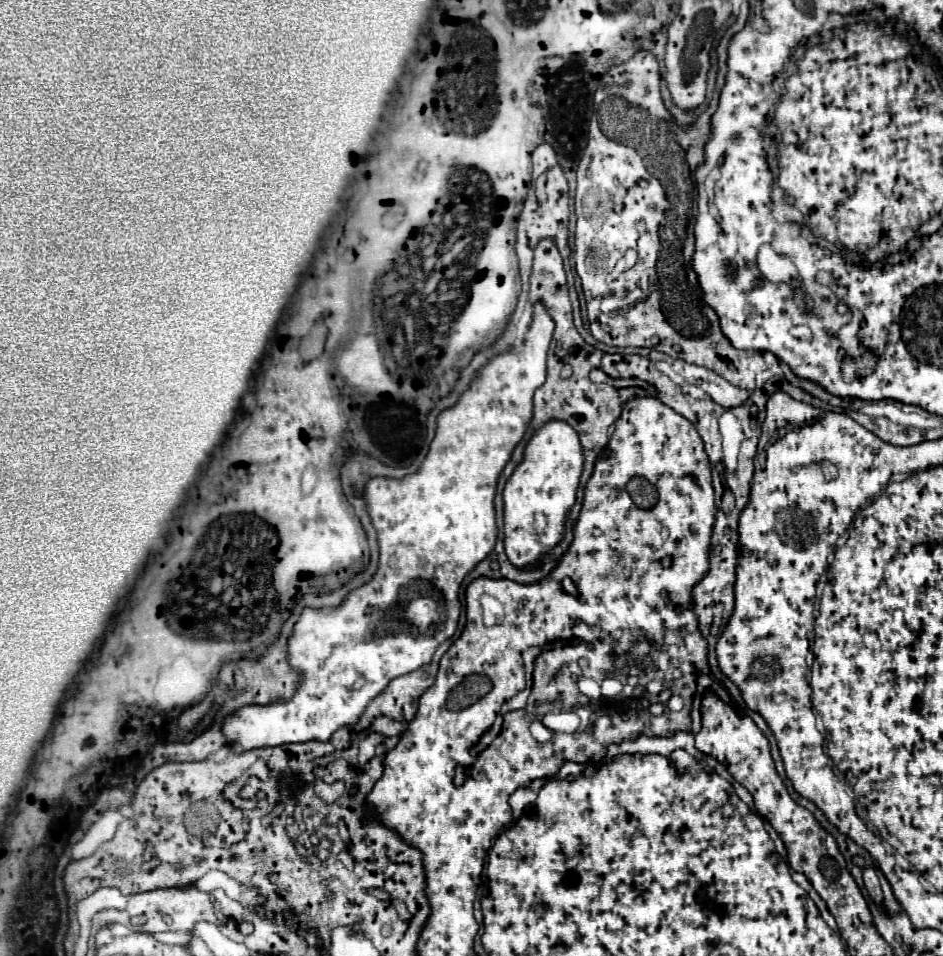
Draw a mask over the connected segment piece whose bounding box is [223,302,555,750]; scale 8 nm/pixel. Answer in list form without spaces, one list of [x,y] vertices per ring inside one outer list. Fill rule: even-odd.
[[[537,302],[533,306],[533,322],[523,342],[515,350],[495,356],[477,374],[459,402],[439,414],[437,434],[417,474],[401,480],[371,478],[367,482],[365,500],[381,550],[379,570],[373,580],[351,592],[337,610],[303,610],[289,640],[289,664],[299,668],[303,674],[299,690],[287,702],[273,702],[271,706],[243,706],[239,714],[225,718],[223,734],[231,740],[231,744],[241,746],[243,750],[253,750],[307,740],[327,742],[335,730],[359,722],[367,704],[377,698],[393,678],[429,664],[437,646],[455,634],[461,612],[457,598],[459,586],[495,546],[497,524],[493,498],[497,492],[497,478],[531,422],[531,398],[545,382],[547,346],[551,344],[553,328],[555,324],[551,322],[547,310],[543,310]]]

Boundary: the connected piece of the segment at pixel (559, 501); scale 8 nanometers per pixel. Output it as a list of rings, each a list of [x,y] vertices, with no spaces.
[[[547,422],[525,446],[523,462],[515,468],[513,476],[507,480],[503,490],[505,500],[505,552],[507,558],[517,566],[535,566],[539,558],[551,550],[563,538],[563,524],[569,508],[575,504],[575,490],[579,486],[579,476],[583,470],[583,448],[579,446],[579,436],[567,422]]]

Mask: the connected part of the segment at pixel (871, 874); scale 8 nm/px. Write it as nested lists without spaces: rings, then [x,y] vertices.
[[[873,866],[863,868],[863,882],[865,882],[865,888],[867,888],[869,896],[871,896],[875,902],[879,902],[879,898],[883,898],[883,896],[881,896],[881,890],[879,890],[879,878],[877,878]]]

